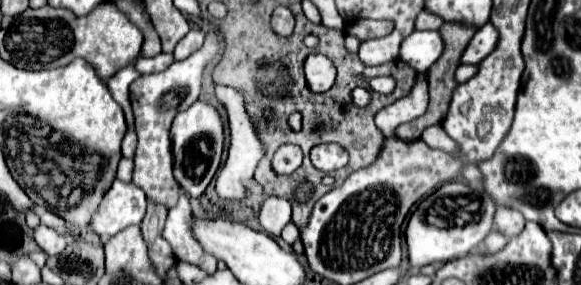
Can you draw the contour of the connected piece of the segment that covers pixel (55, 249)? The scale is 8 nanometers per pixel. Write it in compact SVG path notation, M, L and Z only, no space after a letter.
M39 225L39 227L37 227L37 231L35 231L35 241L37 241L37 245L39 245L49 257L61 255L61 253L65 251L65 247L67 247L67 239L65 239L59 231L55 231L55 229L51 229L51 227L45 227L45 225Z

